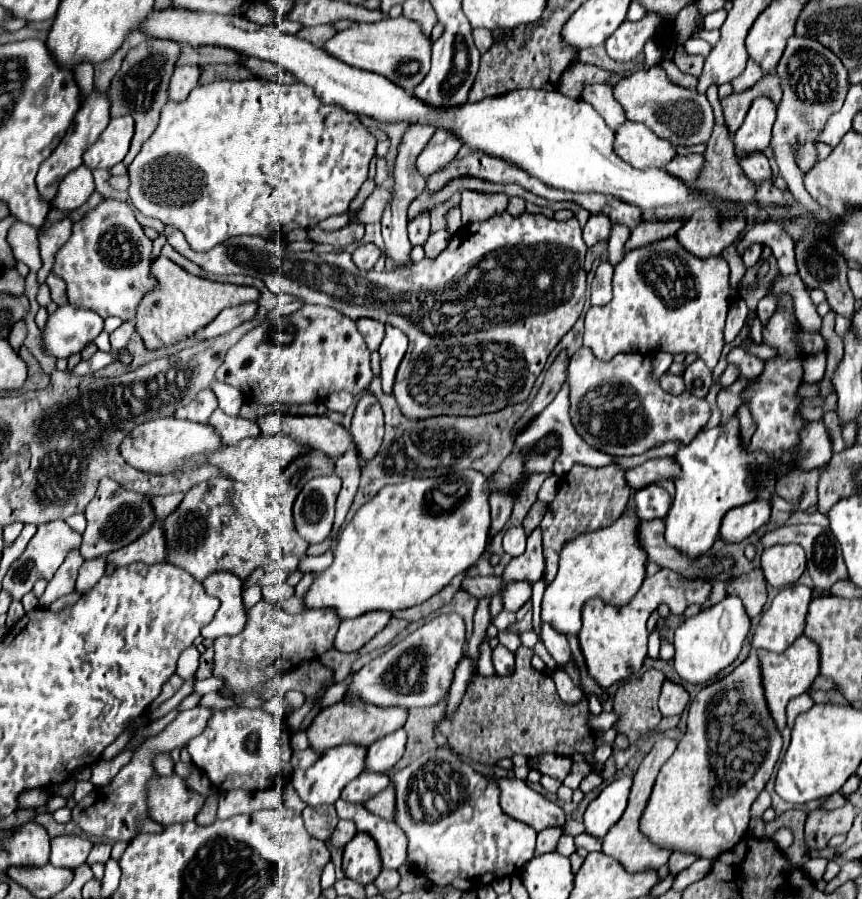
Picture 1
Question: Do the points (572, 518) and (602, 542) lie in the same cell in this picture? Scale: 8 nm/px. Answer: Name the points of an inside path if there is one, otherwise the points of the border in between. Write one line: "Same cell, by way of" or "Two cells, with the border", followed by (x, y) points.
Two cells, with the border (556, 575), (561, 551), (571, 539), (578, 537), (580, 534), (588, 533), (591, 529), (599, 530), (612, 525), (621, 517), (626, 509)

